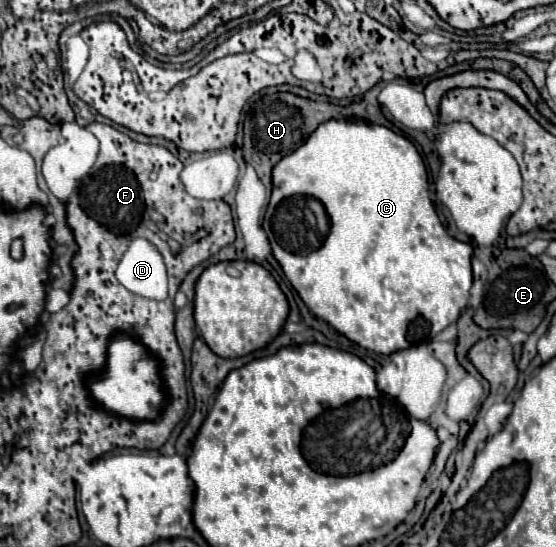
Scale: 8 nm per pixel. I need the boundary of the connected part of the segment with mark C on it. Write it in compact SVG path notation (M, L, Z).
M327 120L315 128L315 134L307 138L295 152L283 156L273 166L273 194L265 212L265 224L263 230L267 232L269 244L273 248L273 256L281 264L287 280L297 290L305 306L321 320L329 322L337 332L345 334L351 342L377 352L377 354L393 354L395 350L405 350L407 346L427 344L431 342L441 330L445 330L449 324L457 322L461 310L469 302L469 288L471 288L471 254L473 246L467 242L459 242L441 224L435 206L431 202L430 184L427 182L427 170L425 164L413 146L411 140L395 134L393 130L369 124L363 120Z

